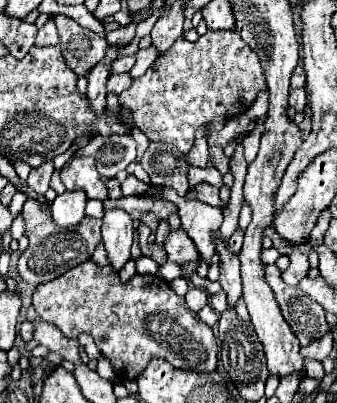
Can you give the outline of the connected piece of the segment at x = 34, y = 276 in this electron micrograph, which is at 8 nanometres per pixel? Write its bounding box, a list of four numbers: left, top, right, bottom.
[18,201,102,285]

